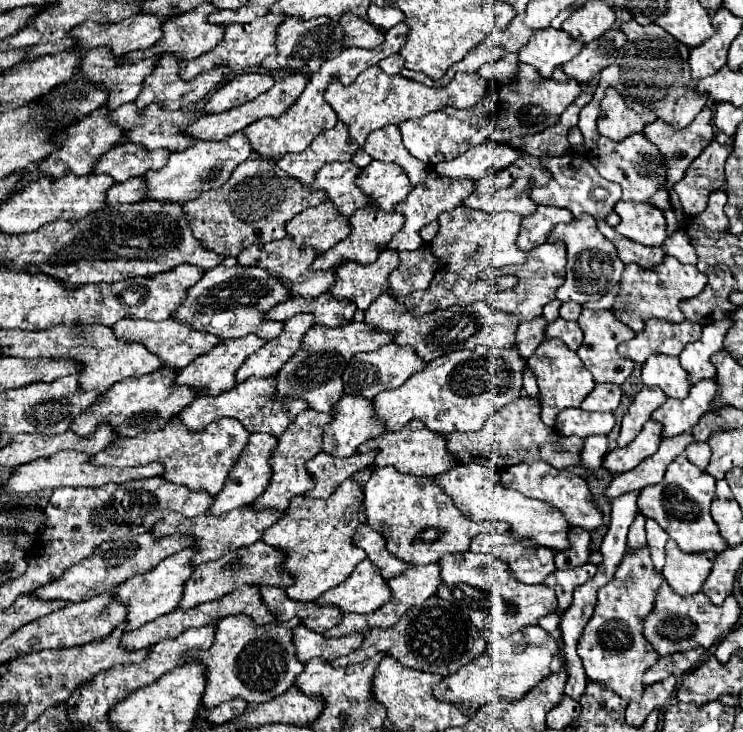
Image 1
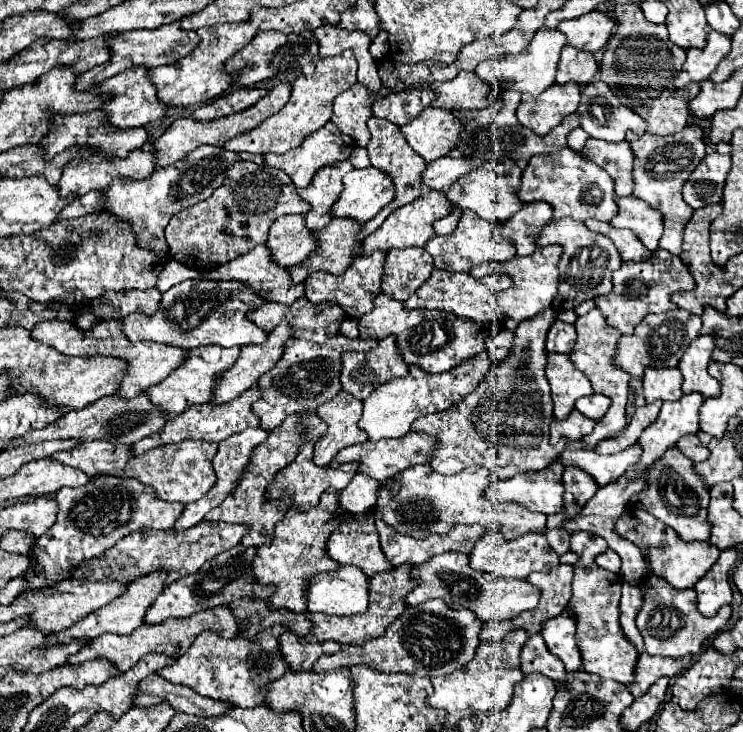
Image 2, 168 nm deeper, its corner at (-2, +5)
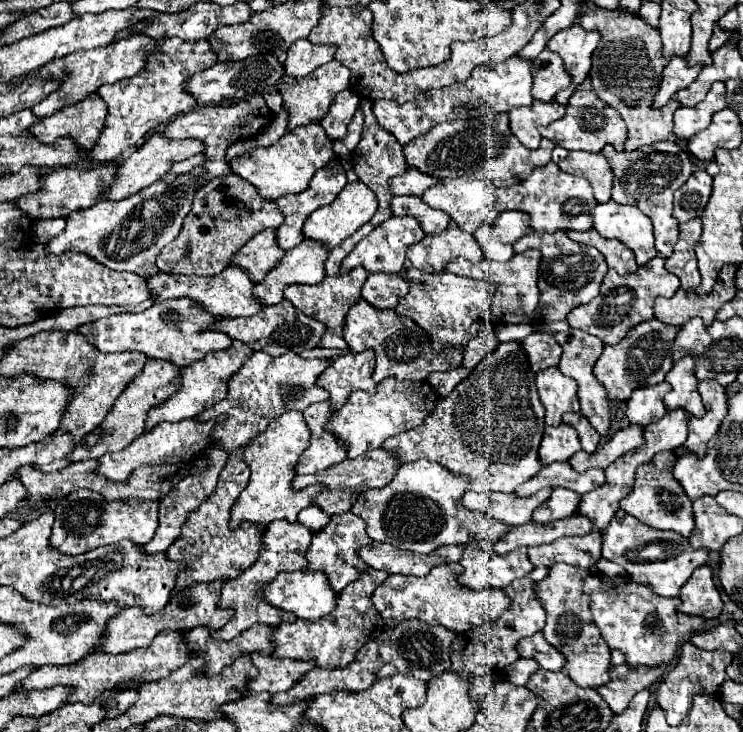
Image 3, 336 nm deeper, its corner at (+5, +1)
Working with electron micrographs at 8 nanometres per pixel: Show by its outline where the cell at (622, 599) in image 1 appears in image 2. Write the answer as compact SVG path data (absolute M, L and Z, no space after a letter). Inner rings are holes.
M589 532L571 534L571 552L575 552L579 560L573 564L575 580L567 610L573 614L577 624L577 646L583 656L583 670L601 678L611 678L621 684L629 684L635 678L633 670L637 662L637 652L635 646L623 636L619 624L621 578L595 564L595 536L591 536Z

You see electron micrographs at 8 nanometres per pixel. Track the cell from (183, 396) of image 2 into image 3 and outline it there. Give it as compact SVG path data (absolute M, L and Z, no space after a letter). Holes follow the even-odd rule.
M150 360L144 366L144 372L140 376L136 376L136 380L132 380L132 384L128 384L128 388L120 394L120 398L116 400L116 404L112 406L112 412L108 412L106 420L94 430L96 434L108 434L102 436L102 440L92 446L76 446L76 450L72 452L72 462L78 460L88 460L88 458L100 458L108 452L120 452L124 450L128 444L132 444L140 434L144 434L146 430L146 418L148 418L148 410L164 404L172 394L176 394L180 390L180 378L182 378L182 368L166 362L166 360Z

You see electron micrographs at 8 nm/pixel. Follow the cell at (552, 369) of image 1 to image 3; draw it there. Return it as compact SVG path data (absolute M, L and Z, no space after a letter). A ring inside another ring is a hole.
M546 368L536 374L536 386L540 400L546 408L546 424L556 426L562 422L564 412L578 412L578 388L576 382L564 376L558 368Z

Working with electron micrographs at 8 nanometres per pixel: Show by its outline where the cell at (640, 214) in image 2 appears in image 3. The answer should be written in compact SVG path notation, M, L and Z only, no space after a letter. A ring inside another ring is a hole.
M614 200L598 204L592 210L594 228L604 238L616 238L626 244L634 254L638 264L646 264L658 252L654 250L654 230L646 214L634 206L616 204Z

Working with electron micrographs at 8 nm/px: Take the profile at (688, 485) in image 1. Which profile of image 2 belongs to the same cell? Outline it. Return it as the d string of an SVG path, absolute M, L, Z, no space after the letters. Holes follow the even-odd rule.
M669 448L663 458L651 466L651 476L647 476L647 488L639 492L633 506L653 514L657 520L671 526L685 542L707 540L711 526L707 526L707 504L709 490L703 488L701 478L693 472L693 462L679 452L679 448Z

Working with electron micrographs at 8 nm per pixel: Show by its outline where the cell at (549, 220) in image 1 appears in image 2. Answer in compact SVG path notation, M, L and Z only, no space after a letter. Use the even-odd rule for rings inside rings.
M523 204L523 208L499 228L499 234L515 244L519 256L527 256L535 250L535 238L539 236L543 224L547 224L551 218L553 208L549 204Z

